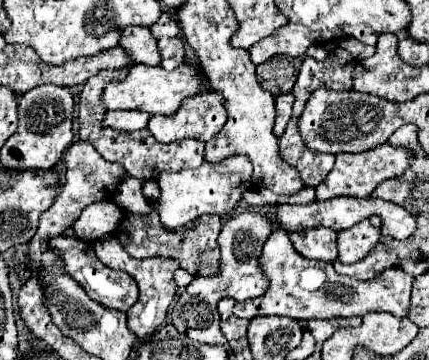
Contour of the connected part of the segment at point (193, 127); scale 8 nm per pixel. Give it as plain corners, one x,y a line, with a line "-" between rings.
204,91
204,95
198,97
190,97
182,103
180,111
176,111
176,115
164,117
164,115
152,115
148,129
154,135
156,141
160,143
172,143
172,141
180,141
180,139
198,139
198,141
208,141
212,139
226,123
226,109
222,103
222,95
218,95
216,91

